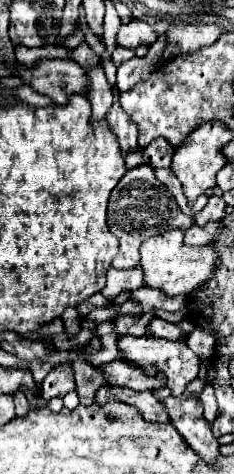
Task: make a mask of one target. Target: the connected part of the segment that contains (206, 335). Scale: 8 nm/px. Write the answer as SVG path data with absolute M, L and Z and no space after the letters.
M199 326L195 327L187 339L187 344L190 349L197 354L202 361L207 361L212 358L215 343L216 336L214 332L202 330Z

